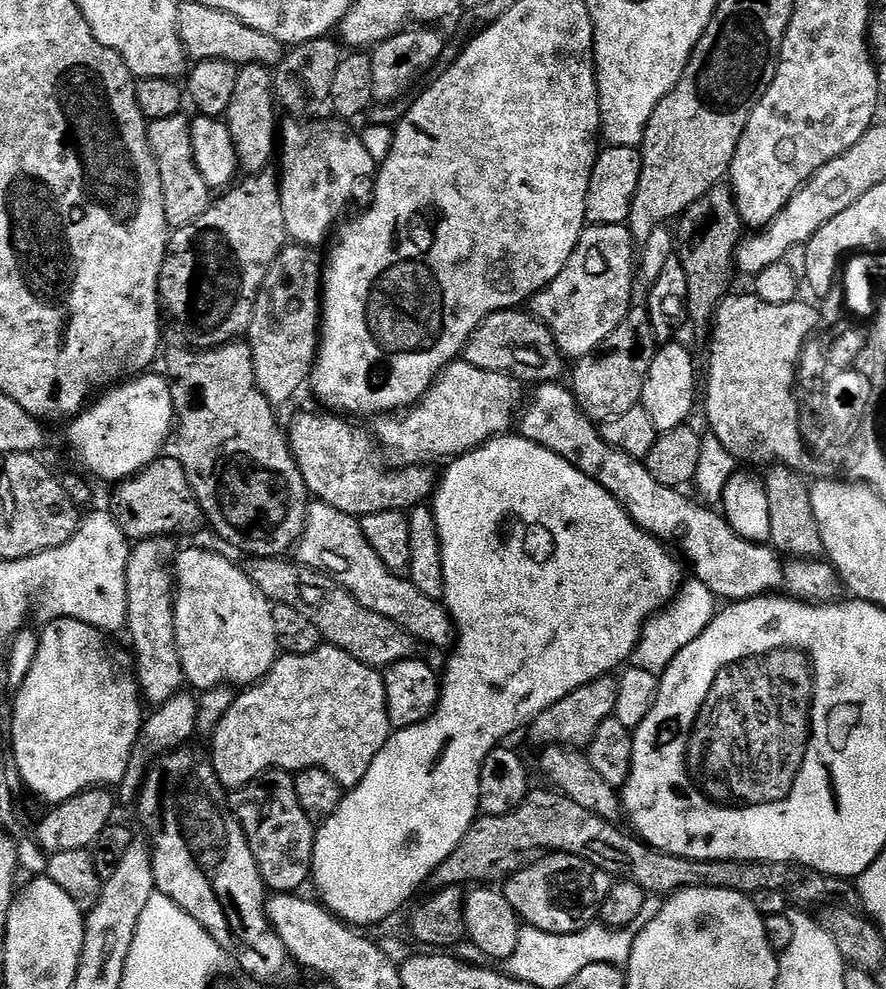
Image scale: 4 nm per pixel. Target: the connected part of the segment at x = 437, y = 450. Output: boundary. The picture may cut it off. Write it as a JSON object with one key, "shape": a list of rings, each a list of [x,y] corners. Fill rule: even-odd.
{"shape":[[[457,358],[440,371],[440,375],[422,399],[403,414],[375,417],[376,436],[388,456],[400,466],[427,465],[428,460],[451,461],[464,456],[486,441],[505,435],[513,427],[514,417],[522,404],[521,381],[505,372],[478,370],[463,358]]]}

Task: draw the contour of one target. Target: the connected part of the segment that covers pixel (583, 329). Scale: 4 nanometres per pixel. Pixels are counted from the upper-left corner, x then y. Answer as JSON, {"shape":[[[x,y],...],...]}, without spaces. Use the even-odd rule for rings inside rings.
{"shape":[[[588,224],[580,235],[578,246],[574,250],[570,262],[566,262],[562,274],[558,274],[558,278],[554,278],[554,282],[547,284],[542,291],[532,297],[530,301],[531,315],[548,325],[552,337],[556,339],[556,345],[559,346],[565,357],[579,358],[592,355],[626,318],[628,309],[634,304],[632,276],[634,280],[634,261],[637,256],[638,250],[634,245],[632,232],[625,225]]]}

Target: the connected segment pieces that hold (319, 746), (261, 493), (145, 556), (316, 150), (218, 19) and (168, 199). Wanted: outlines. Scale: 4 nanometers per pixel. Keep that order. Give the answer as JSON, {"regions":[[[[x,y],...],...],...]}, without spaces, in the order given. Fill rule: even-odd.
{"regions":[[[[321,646],[310,654],[281,655],[263,680],[245,687],[237,695],[234,706],[226,710],[226,716],[210,737],[212,768],[228,790],[242,788],[264,772],[283,770],[295,774],[306,768],[326,770],[326,774],[340,783],[341,789],[350,790],[366,778],[370,762],[386,746],[393,731],[386,710],[383,675],[340,648]]],[[[229,342],[220,344],[216,348],[202,348],[199,350],[189,348],[174,349],[168,356],[168,367],[166,367],[166,373],[171,381],[173,410],[175,412],[174,444],[176,440],[176,449],[174,449],[174,455],[176,461],[180,463],[182,470],[186,470],[186,478],[190,482],[196,501],[200,503],[200,509],[204,512],[204,518],[209,529],[212,527],[226,543],[233,544],[234,547],[241,548],[244,552],[249,552],[249,557],[283,557],[292,549],[295,549],[297,540],[304,532],[304,518],[308,511],[310,500],[306,495],[304,479],[296,465],[296,459],[292,456],[292,448],[288,444],[285,429],[282,427],[282,424],[280,428],[279,422],[276,421],[277,409],[267,400],[262,394],[260,387],[256,384],[252,348],[246,342]]],[[[168,538],[141,540],[131,549],[126,570],[126,602],[128,622],[126,633],[132,639],[136,651],[134,675],[140,695],[149,705],[155,706],[169,700],[185,683],[184,671],[177,658],[176,635],[174,634],[174,576],[170,564],[164,559],[171,557],[173,541]]],[[[331,118],[324,125],[304,124],[308,122],[288,122],[282,128],[282,152],[284,148],[284,176],[279,177],[282,214],[286,218],[289,241],[303,244],[306,248],[319,249],[320,243],[337,227],[336,219],[344,212],[344,207],[352,200],[359,180],[375,177],[378,161],[370,158],[366,151],[363,135],[351,128],[351,123],[340,118]]],[[[198,2],[180,4],[178,14],[178,30],[184,51],[192,62],[208,59],[222,59],[237,66],[245,64],[266,64],[275,66],[284,58],[285,45],[278,38],[256,30],[254,26],[246,26],[234,14],[226,14],[222,10],[214,10],[210,6],[202,6]]],[[[181,114],[153,120],[148,126],[148,141],[156,159],[158,174],[162,178],[162,202],[169,229],[172,230],[194,222],[208,209],[210,203],[210,189],[207,182],[198,174],[198,166],[194,162],[192,126],[189,117],[186,116]]]]}

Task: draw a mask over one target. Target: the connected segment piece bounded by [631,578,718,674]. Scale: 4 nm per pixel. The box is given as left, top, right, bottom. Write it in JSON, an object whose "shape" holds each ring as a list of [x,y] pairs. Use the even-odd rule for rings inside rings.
{"shape":[[[695,578],[685,579],[680,591],[676,593],[676,599],[664,611],[655,613],[645,624],[644,633],[640,635],[640,640],[632,652],[631,663],[651,672],[663,674],[670,666],[670,662],[674,662],[676,655],[686,646],[690,646],[690,642],[694,642],[694,638],[698,638],[698,634],[702,634],[706,626],[710,626],[717,611],[716,595],[702,581]]]}

